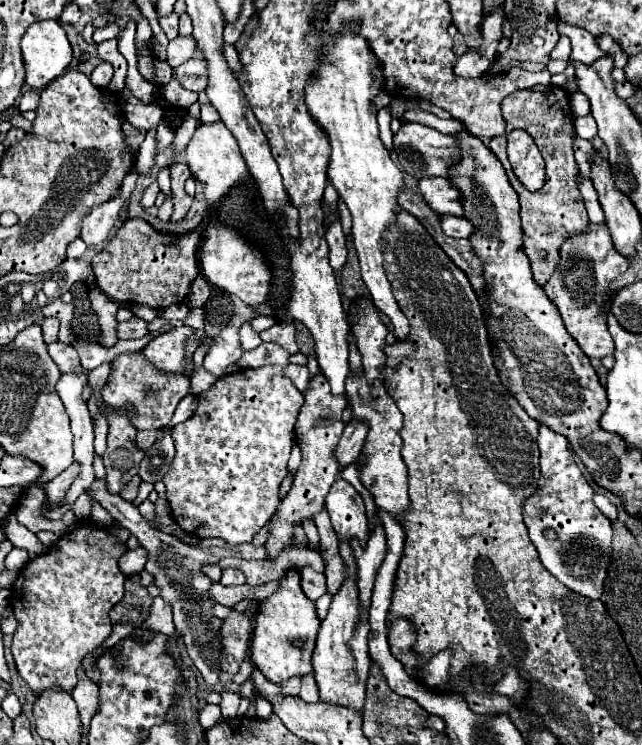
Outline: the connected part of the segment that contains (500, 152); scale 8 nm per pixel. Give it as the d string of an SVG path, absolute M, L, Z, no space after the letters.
M499 136L499 138L493 138L493 140L491 140L489 150L495 152L497 160L503 164L503 168L505 168L505 172L507 172L507 176L509 176L509 160L507 160L507 154L505 154L505 146L507 146L505 136Z

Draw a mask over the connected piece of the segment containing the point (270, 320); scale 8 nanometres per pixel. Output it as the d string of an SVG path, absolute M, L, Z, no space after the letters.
M255 316L249 322L251 322L251 326L253 326L255 332L263 332L263 330L271 328L273 324L277 324L277 320L273 316Z

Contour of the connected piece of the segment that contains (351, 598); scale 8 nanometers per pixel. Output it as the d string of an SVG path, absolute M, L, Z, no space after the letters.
M347 576L339 594L333 596L327 618L321 622L321 630L313 654L315 682L319 686L319 698L327 704L337 704L355 712L365 712L365 684L369 676L369 650L367 650L369 624L359 620L359 598L355 582Z

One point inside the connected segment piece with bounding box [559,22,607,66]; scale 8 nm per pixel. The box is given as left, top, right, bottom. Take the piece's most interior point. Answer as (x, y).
(585, 48)

